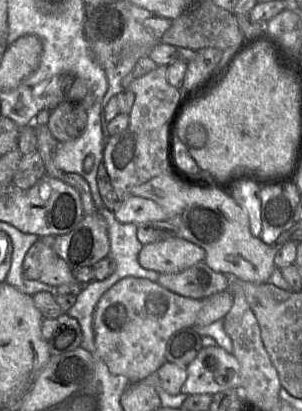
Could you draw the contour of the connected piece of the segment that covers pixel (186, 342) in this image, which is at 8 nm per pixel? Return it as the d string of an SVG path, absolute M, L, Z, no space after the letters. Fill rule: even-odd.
M183 328L175 332L167 341L165 359L170 363L187 366L203 347L215 345L217 343L211 337L201 338L192 328Z

